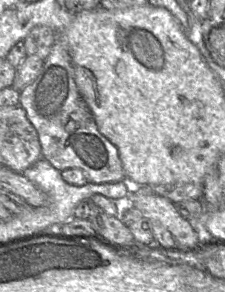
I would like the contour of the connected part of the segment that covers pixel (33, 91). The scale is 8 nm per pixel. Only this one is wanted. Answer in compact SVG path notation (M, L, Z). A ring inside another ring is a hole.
M55 33L55 41L39 75L20 92L19 106L25 110L28 120L38 133L42 158L55 169L81 169L88 181L94 184L116 183L125 179L117 148L99 132L91 111L78 92L74 67L62 34Z

